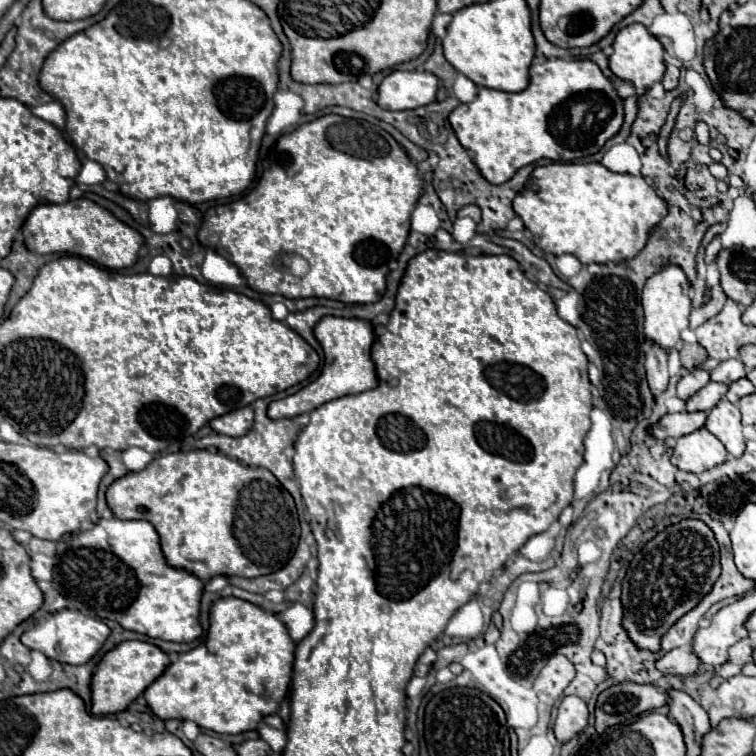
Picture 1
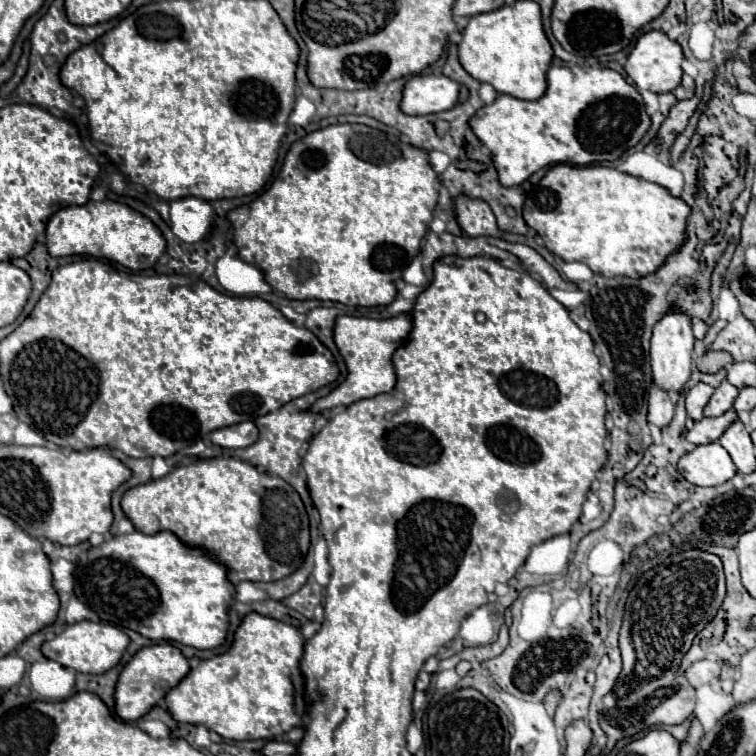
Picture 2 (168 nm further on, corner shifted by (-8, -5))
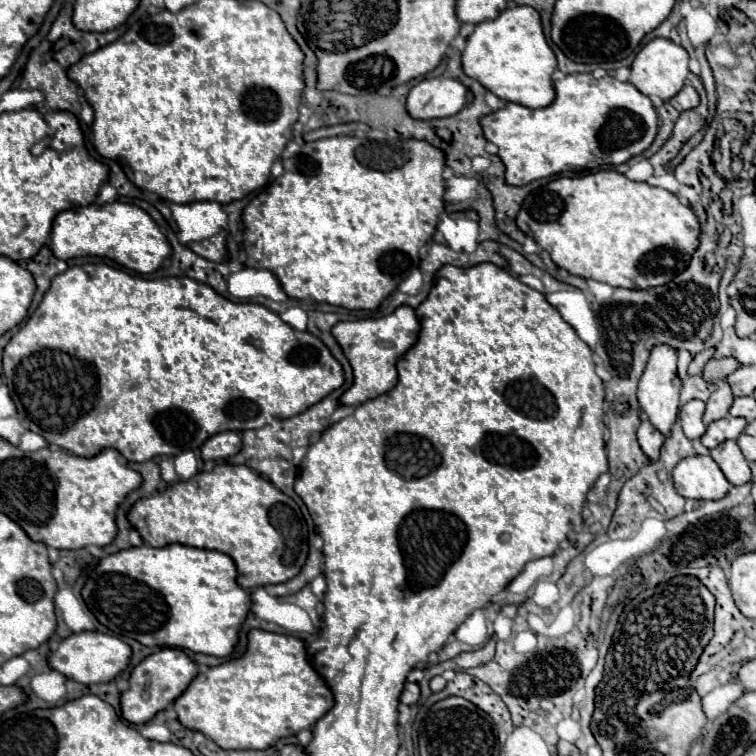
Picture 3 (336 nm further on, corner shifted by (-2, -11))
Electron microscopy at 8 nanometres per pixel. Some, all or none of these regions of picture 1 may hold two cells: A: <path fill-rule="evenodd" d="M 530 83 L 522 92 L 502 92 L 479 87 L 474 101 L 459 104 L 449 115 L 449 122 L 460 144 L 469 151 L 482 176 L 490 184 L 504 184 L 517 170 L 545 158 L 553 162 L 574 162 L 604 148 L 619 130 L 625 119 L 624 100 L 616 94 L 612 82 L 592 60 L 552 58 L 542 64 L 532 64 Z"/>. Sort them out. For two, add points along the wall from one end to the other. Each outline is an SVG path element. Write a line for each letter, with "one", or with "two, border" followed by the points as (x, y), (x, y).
A: one

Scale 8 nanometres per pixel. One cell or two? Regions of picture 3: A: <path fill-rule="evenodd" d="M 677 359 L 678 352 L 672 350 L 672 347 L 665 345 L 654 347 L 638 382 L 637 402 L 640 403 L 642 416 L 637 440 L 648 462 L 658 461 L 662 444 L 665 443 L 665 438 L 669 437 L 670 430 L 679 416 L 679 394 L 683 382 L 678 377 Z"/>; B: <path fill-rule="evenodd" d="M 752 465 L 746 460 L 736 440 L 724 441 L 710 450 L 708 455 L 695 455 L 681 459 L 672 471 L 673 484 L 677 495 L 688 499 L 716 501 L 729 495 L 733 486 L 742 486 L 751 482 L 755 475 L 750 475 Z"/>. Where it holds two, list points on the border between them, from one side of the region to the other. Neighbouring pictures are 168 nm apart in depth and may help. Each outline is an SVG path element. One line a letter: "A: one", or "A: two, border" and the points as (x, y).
A: two, border (642, 415), (653, 426), (665, 437)
B: two, border (710, 454), (709, 456), (732, 486)

